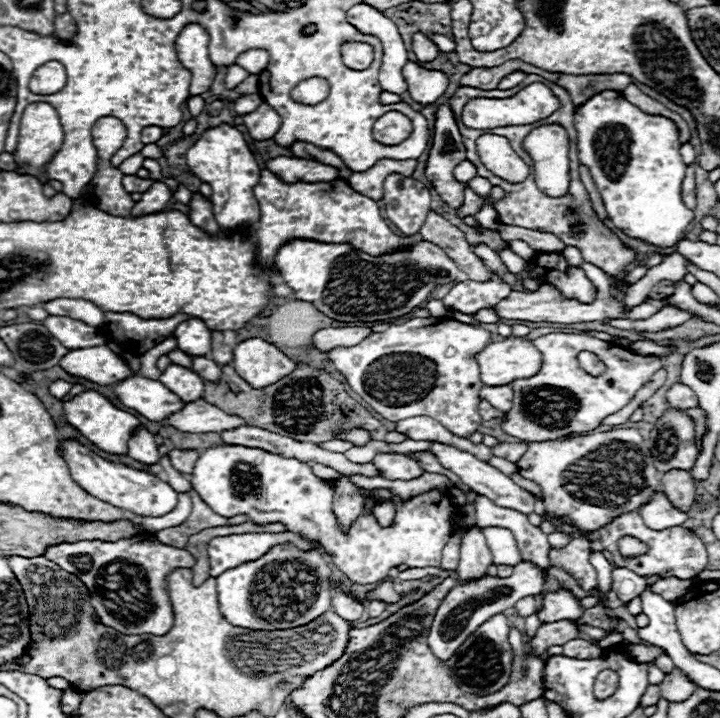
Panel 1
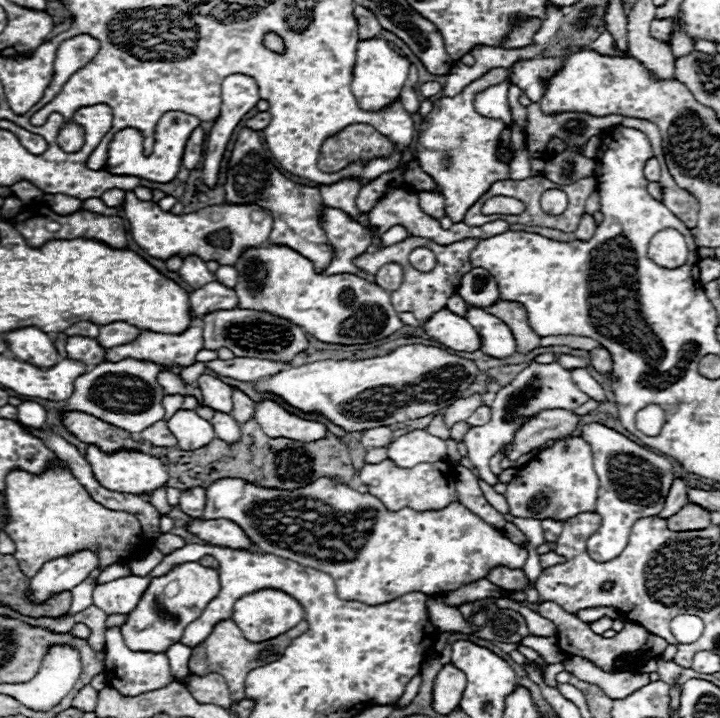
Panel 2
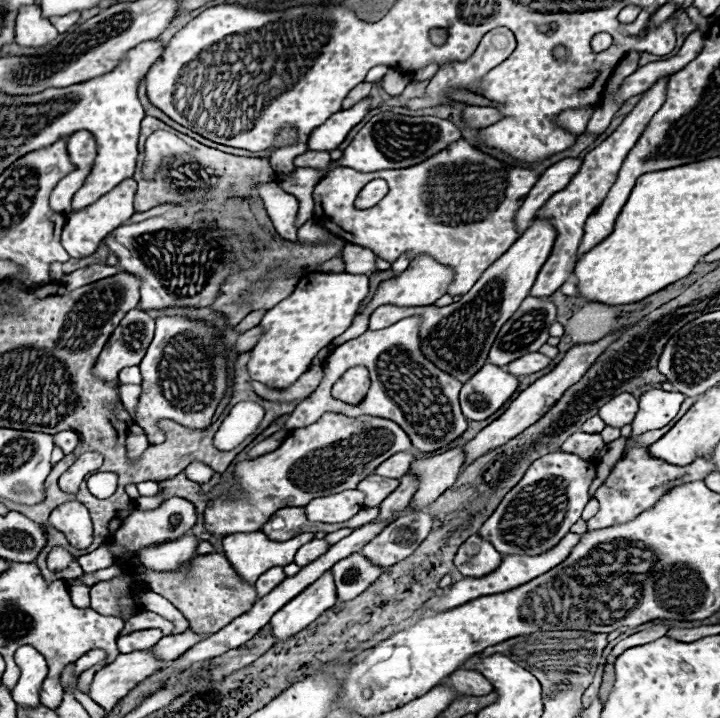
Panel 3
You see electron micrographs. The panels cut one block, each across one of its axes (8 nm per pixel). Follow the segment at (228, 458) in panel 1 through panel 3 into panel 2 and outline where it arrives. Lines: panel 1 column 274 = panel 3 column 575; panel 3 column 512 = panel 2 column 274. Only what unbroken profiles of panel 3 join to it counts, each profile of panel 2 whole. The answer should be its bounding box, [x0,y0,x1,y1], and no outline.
[204,476,528,604]

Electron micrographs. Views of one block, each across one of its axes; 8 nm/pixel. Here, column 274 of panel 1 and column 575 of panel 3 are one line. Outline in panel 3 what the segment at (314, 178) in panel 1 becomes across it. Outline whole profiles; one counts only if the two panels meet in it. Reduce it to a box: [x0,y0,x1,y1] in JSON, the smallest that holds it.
[516,158,582,232]

